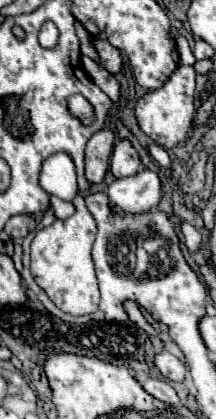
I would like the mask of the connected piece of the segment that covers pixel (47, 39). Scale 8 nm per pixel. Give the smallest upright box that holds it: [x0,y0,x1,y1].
[40,21,58,49]

